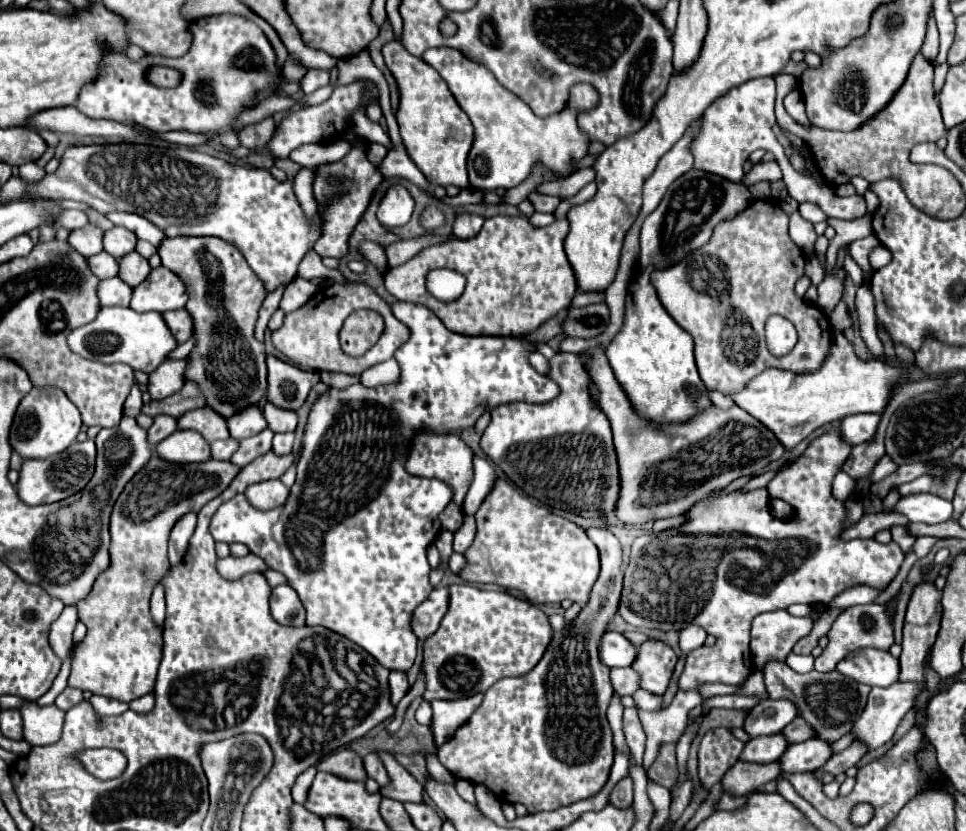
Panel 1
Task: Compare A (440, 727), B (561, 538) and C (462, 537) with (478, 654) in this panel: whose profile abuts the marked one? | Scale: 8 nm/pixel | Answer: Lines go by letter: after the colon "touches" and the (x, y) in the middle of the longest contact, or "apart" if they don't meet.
A: touches (458, 698)
B: touches (533, 603)
C: apart

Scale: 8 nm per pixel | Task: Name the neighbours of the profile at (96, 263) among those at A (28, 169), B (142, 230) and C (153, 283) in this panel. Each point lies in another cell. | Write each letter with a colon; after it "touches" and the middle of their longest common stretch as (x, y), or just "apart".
A: apart
B: apart
C: apart

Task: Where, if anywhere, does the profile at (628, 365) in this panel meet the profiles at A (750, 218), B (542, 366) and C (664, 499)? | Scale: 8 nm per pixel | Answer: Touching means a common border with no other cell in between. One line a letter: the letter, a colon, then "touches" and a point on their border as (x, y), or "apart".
A: touches (678, 326)
B: apart
C: touches (635, 409)

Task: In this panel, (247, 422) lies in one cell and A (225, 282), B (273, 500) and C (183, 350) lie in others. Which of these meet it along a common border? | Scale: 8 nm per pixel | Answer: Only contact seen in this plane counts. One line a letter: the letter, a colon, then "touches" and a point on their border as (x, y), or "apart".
A: touches (240, 411)
B: apart
C: apart

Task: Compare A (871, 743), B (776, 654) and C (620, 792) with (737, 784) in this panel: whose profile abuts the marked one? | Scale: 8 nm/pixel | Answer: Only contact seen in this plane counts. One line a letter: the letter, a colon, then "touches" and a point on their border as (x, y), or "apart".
A: apart
B: apart
C: apart

